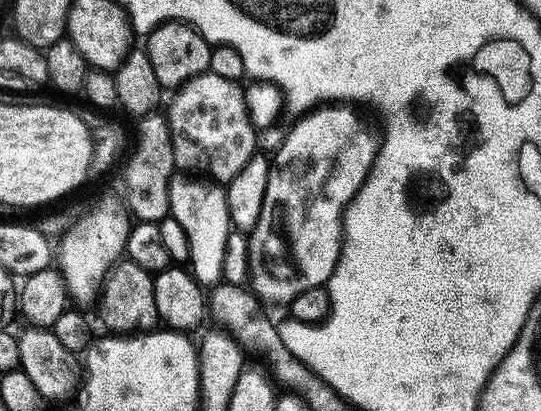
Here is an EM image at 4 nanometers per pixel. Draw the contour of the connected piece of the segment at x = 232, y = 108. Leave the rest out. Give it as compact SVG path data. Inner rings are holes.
M209 70L174 93L175 101L171 104L169 124L173 129L175 141L176 169L187 174L202 174L215 182L229 182L243 169L245 162L249 162L249 158L256 155L257 129L251 122L251 112L243 101L239 86L238 83L221 78L217 73Z

